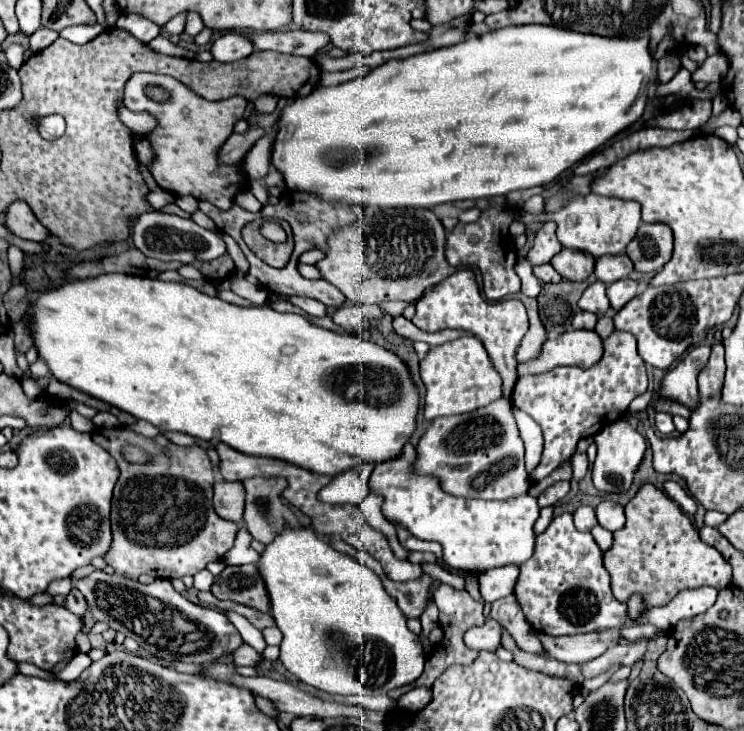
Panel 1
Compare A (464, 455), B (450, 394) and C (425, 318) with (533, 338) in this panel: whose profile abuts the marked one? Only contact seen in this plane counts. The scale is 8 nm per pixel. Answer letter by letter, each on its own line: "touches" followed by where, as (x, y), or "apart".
A: apart
B: apart
C: touches (525, 332)

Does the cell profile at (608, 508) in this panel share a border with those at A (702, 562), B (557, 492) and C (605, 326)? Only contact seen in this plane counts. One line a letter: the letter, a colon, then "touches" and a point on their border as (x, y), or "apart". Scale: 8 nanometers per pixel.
A: touches (625, 521)
B: apart
C: apart

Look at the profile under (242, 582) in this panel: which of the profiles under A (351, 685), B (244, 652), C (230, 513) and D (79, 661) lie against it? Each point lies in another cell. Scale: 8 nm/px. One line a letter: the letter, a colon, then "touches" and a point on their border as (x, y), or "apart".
A: touches (264, 586)
B: apart
C: apart
D: apart

